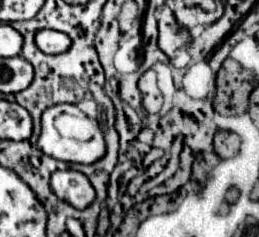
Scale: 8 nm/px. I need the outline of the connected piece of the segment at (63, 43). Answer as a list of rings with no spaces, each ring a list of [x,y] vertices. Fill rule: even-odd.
[[[51,29],[37,31],[35,43],[37,43],[37,47],[41,47],[41,51],[45,51],[45,53],[49,53],[49,55],[65,53],[65,51],[71,47],[69,35],[61,33],[61,31],[51,31]]]

